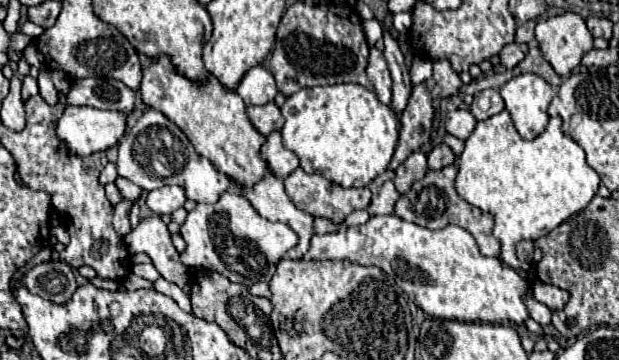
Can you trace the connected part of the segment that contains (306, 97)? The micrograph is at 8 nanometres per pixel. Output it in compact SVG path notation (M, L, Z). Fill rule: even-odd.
M353 83L305 87L285 101L281 113L285 117L285 125L281 129L283 145L299 157L301 169L305 173L319 173L341 187L367 187L377 175L385 173L399 139L399 121L395 111L383 105L373 91Z

